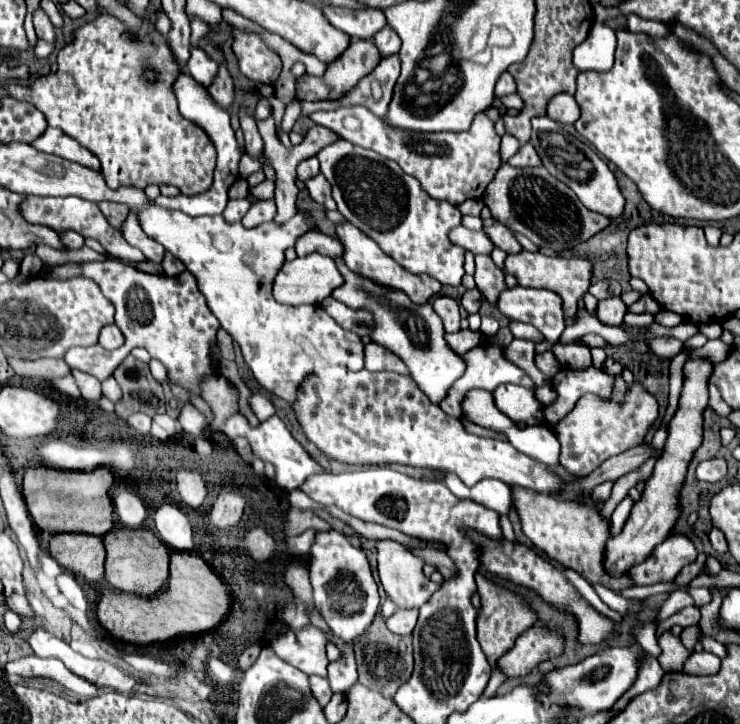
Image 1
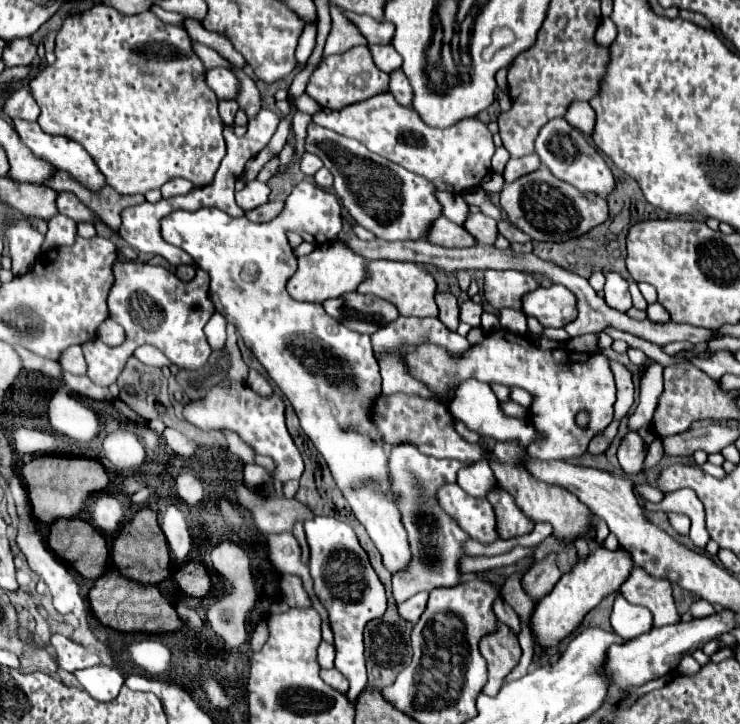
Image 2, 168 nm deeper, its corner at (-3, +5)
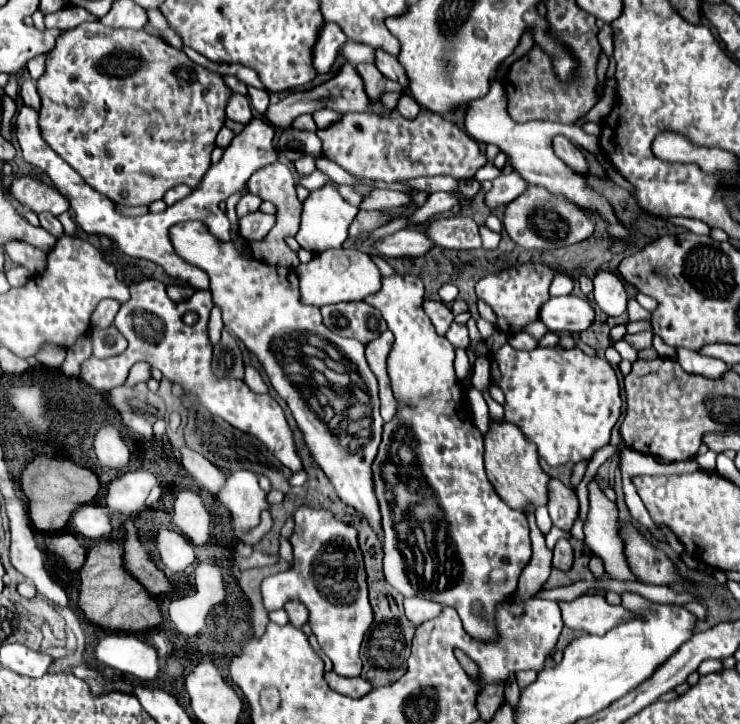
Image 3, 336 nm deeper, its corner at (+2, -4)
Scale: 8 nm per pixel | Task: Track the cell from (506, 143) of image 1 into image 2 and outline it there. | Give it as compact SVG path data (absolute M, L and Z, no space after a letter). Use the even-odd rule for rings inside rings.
M496 147L496 153L492 157L492 171L494 173L502 173L508 159L510 159L510 153L506 151L506 147Z

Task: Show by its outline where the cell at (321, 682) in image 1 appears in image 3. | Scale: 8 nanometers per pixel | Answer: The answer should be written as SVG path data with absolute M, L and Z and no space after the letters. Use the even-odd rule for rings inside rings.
M327 672L325 674L325 680L329 682L329 686L333 690L337 690L339 694L345 694L345 696L351 696L351 698L361 698L365 696L367 692L373 690L373 686L363 680L361 676L355 676L355 678L347 678L347 676L339 676L337 672Z

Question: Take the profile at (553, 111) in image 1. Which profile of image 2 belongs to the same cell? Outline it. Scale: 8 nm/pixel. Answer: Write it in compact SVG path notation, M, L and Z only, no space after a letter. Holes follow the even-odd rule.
M586 101L570 103L564 119L566 119L572 127L580 129L582 133L588 133L588 135L590 135L592 129L594 129L594 109L592 109Z

